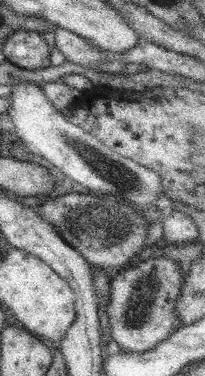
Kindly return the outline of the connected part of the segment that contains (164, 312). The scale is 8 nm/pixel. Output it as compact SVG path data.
M142 257L118 271L111 273L110 301L107 305L110 340L130 353L150 351L183 325L175 317L175 306L184 285L185 273L178 262L169 257Z

